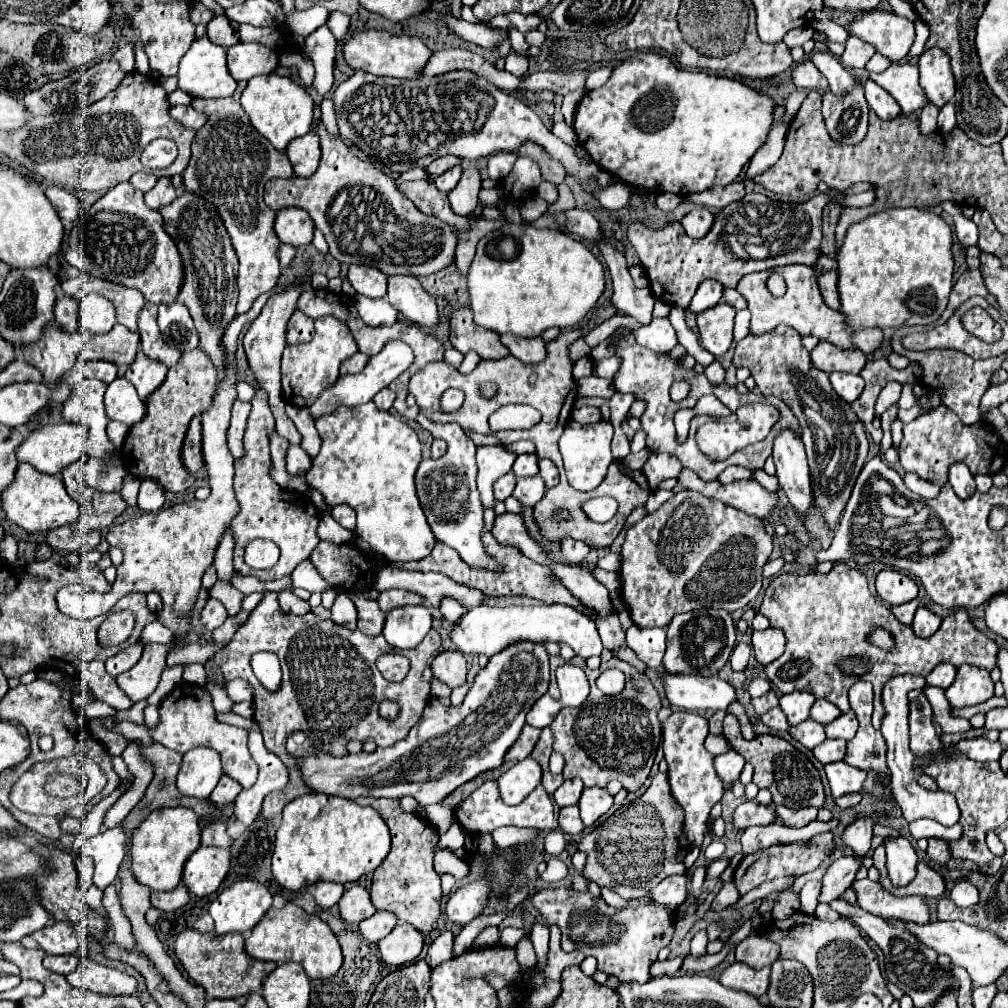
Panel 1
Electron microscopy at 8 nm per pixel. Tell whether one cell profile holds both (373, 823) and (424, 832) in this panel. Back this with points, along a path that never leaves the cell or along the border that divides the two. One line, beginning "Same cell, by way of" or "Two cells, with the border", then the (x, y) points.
Two cells, with the border (356, 800), (356, 803), (373, 807), (386, 822), (391, 835), (390, 852), (384, 859), (384, 862), (380, 863), (380, 866), (373, 873)

